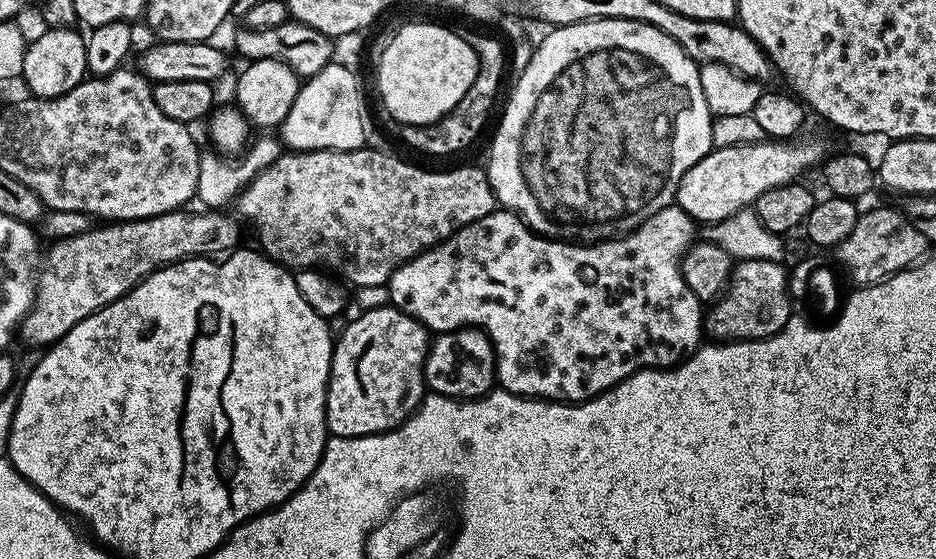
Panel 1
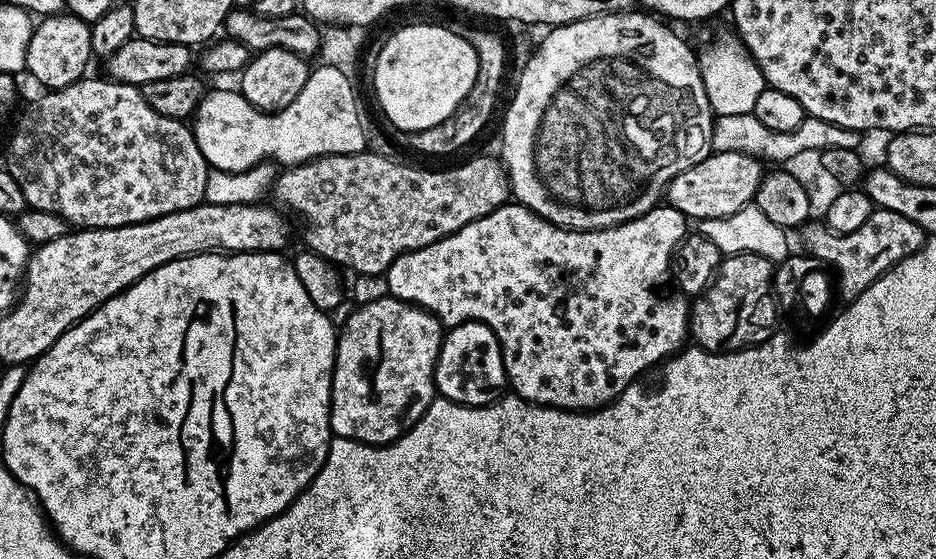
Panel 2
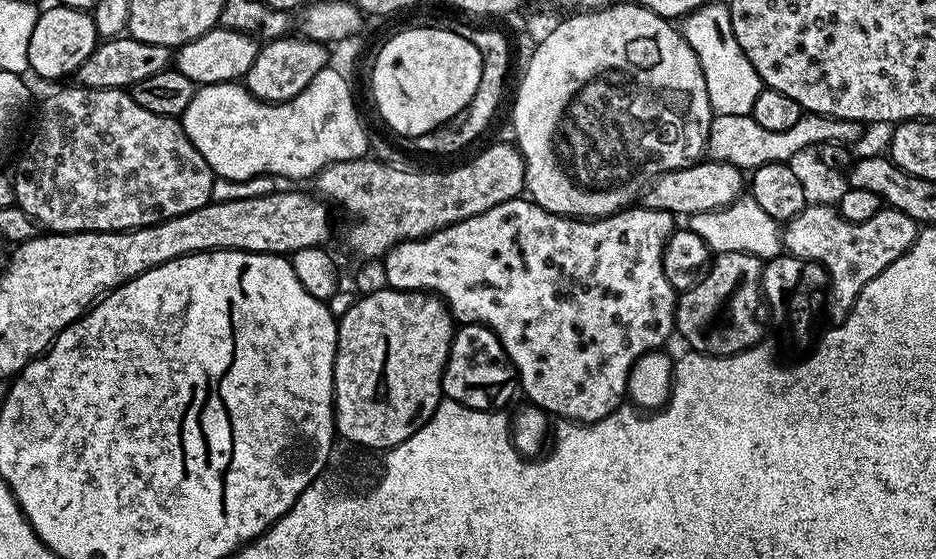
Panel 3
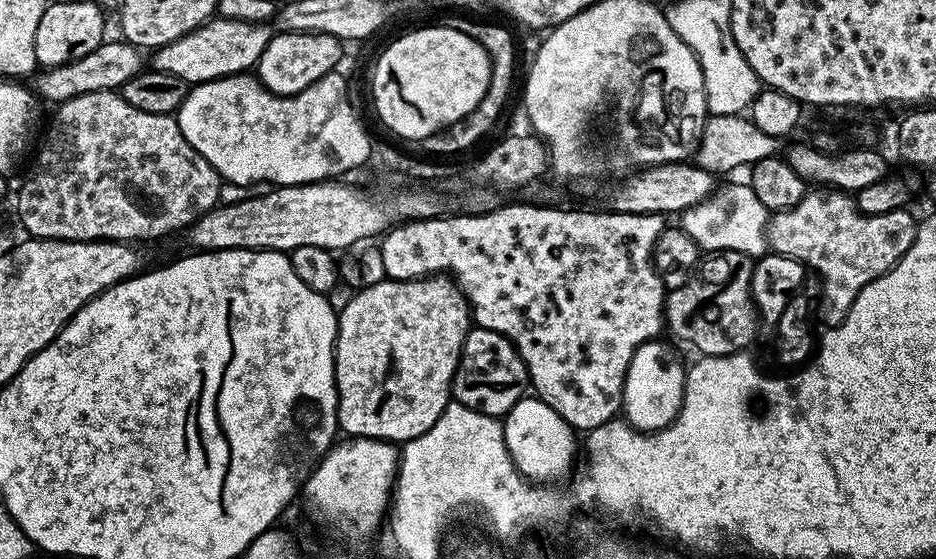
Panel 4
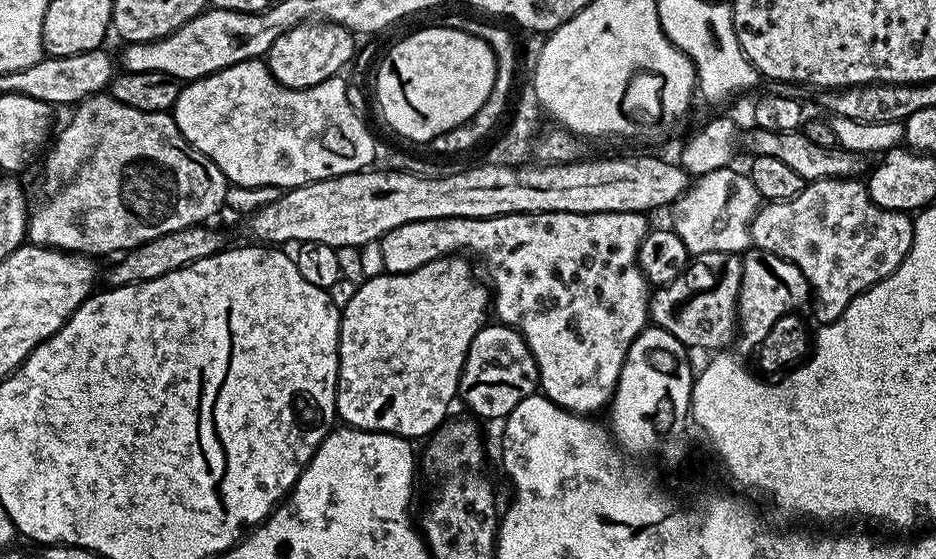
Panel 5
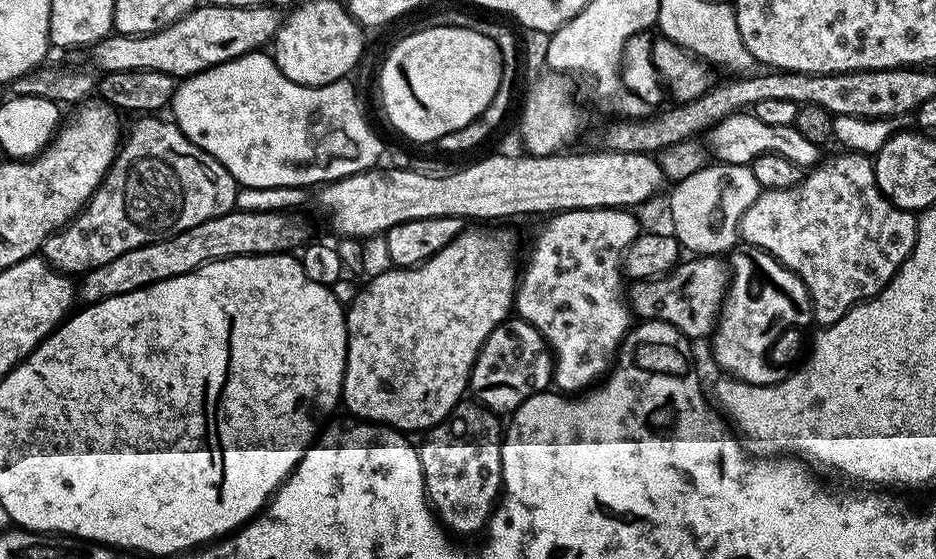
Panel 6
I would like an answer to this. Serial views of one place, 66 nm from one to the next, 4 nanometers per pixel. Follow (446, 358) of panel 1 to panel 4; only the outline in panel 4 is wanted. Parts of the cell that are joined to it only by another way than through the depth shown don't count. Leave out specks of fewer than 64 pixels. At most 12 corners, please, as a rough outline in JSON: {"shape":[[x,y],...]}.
{"shape":[[473,327],[451,399],[503,418],[529,388],[511,340]]}

